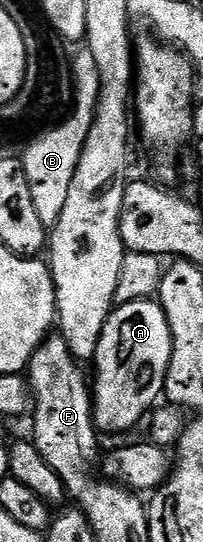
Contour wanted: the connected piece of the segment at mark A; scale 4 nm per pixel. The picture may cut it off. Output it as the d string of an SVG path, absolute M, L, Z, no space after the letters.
M139 299L110 313L95 356L97 380L91 383L93 422L98 432L129 431L154 410L156 399L160 400L165 390L172 352L171 329L160 302Z

